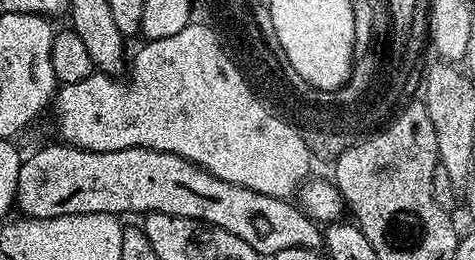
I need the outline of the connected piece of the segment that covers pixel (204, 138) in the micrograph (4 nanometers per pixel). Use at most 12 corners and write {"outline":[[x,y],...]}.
{"outline":[[212,28],[57,88],[71,147],[170,151],[289,200],[308,145]]}

